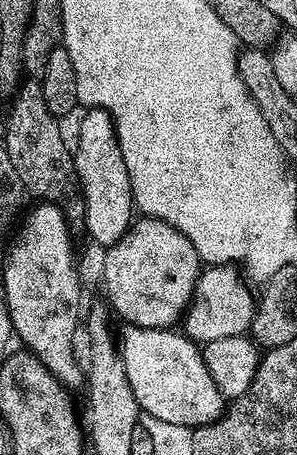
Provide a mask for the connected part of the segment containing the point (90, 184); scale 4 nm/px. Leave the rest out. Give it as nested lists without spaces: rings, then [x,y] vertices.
[[[86,108],[83,113],[82,121],[78,124],[78,148],[76,144],[73,154],[80,195],[86,207],[84,227],[86,227],[87,234],[96,243],[102,244],[101,246],[109,246],[115,244],[130,229],[130,225],[135,219],[134,195],[128,178],[128,166],[124,166],[120,142],[114,129],[114,119],[102,108]]]

